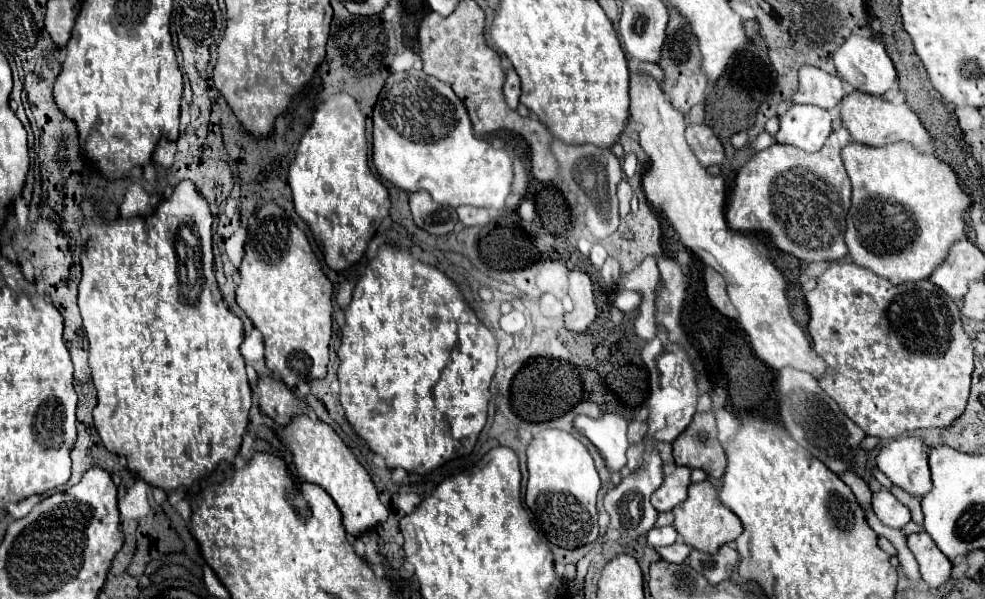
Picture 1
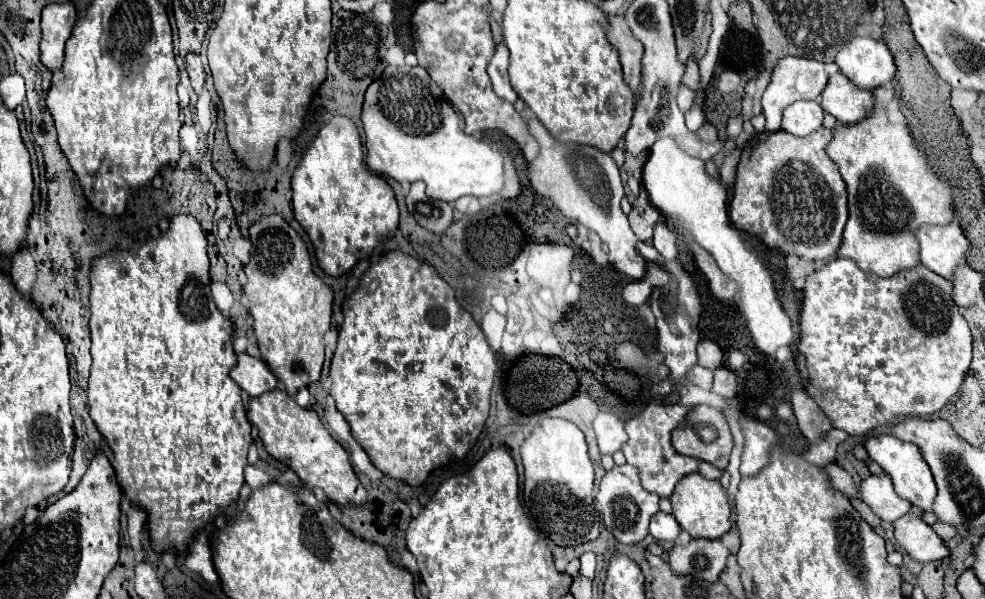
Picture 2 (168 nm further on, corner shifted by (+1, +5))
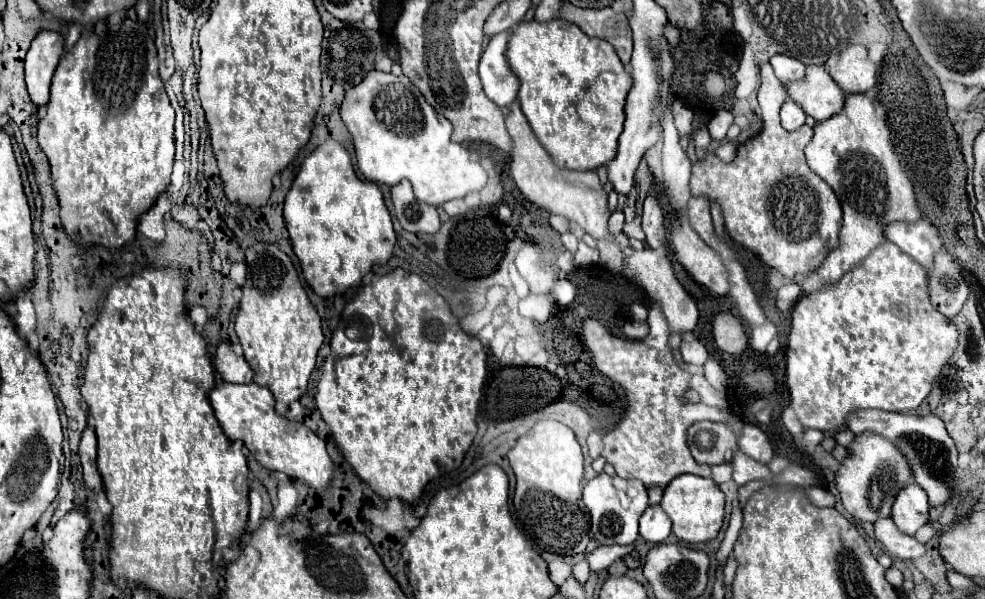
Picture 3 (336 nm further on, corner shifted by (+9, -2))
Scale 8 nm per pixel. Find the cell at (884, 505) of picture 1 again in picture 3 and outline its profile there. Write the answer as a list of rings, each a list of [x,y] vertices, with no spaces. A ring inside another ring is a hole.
[[[860,436],[860,444],[852,444],[852,448],[848,448],[848,458],[840,464],[836,474],[836,484],[844,508],[862,522],[888,518],[896,494],[906,482],[912,482],[908,464],[904,464],[900,452],[896,452],[896,448],[892,448],[892,444],[882,436]]]

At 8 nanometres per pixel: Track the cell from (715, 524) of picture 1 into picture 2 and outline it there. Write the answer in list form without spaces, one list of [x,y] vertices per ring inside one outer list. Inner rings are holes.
[[[700,473],[684,475],[674,487],[670,503],[672,503],[672,515],[676,517],[680,527],[696,539],[698,537],[720,539],[730,529],[730,503],[728,503],[728,495],[724,487],[720,485],[720,481],[710,481],[702,477]]]

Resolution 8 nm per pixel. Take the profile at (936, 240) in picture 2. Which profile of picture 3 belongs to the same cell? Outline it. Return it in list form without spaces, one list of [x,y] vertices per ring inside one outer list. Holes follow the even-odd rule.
[[[918,220],[916,224],[908,224],[908,222],[890,224],[886,228],[886,238],[926,270],[932,268],[932,260],[936,252],[942,250],[940,232],[928,220]]]

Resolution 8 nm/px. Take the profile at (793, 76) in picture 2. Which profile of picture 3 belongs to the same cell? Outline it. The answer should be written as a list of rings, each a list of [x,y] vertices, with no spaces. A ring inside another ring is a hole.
[[[776,54],[770,58],[770,64],[774,68],[774,74],[776,78],[780,80],[780,84],[786,88],[788,82],[798,82],[798,80],[804,80],[804,74],[806,74],[806,66],[800,64],[800,60],[794,60],[790,56],[782,56],[782,54]]]

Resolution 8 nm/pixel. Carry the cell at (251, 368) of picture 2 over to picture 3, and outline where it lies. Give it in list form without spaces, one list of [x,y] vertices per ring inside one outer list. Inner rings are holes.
[[[228,342],[218,344],[214,368],[220,374],[220,378],[230,384],[250,384],[254,378],[254,370],[250,368],[250,364],[244,358],[236,356]]]

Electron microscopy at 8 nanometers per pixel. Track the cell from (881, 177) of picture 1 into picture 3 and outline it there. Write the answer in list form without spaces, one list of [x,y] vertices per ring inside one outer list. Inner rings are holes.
[[[848,94],[840,116],[814,126],[814,136],[806,146],[806,160],[808,166],[836,192],[844,212],[840,246],[830,250],[822,266],[802,280],[804,292],[812,292],[820,288],[820,284],[832,284],[844,272],[860,266],[886,242],[884,228],[890,222],[918,222],[924,214],[918,208],[914,186],[896,158],[886,120],[878,112],[876,100],[866,94]]]

